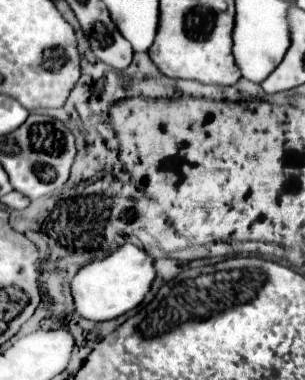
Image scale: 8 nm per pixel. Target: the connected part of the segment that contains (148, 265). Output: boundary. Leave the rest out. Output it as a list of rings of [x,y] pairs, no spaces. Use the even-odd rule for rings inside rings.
[[[124,244],[106,258],[92,260],[90,264],[82,266],[70,280],[76,314],[94,322],[118,318],[142,302],[142,298],[150,290],[152,280],[154,280],[152,258],[138,246]]]

